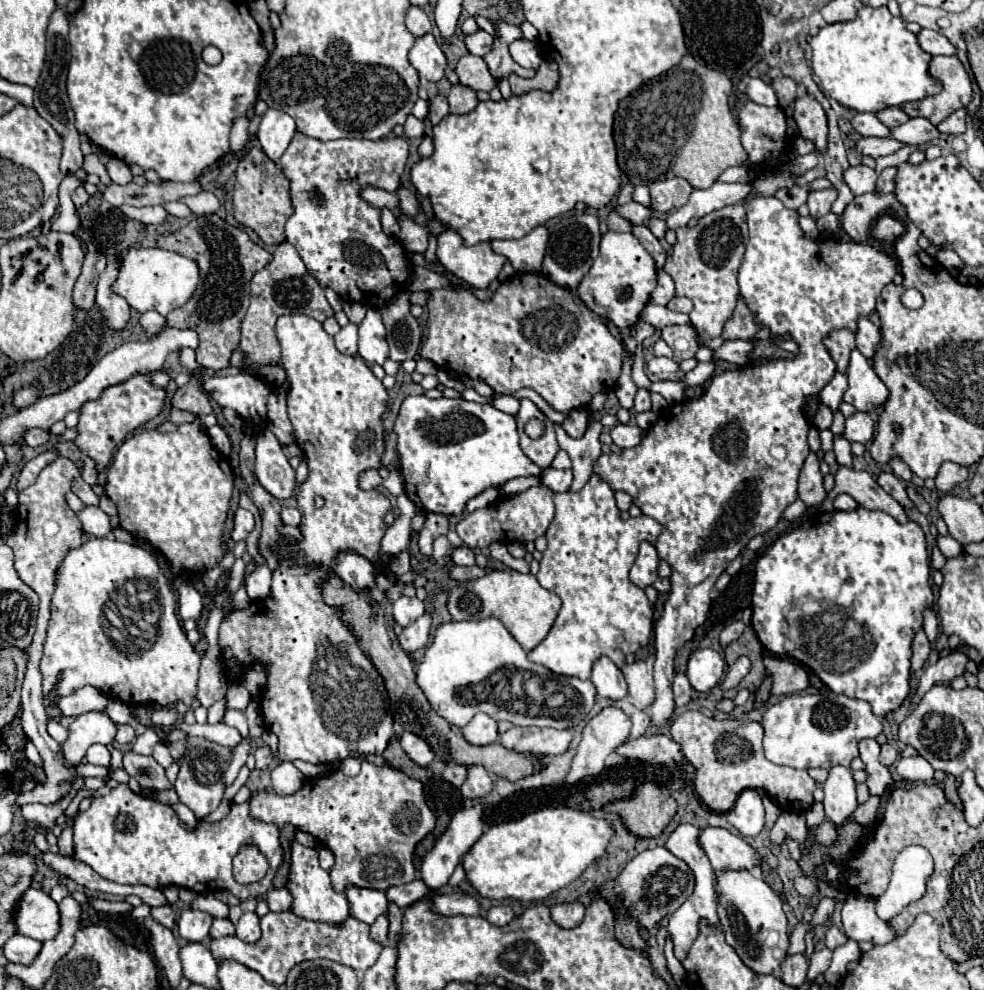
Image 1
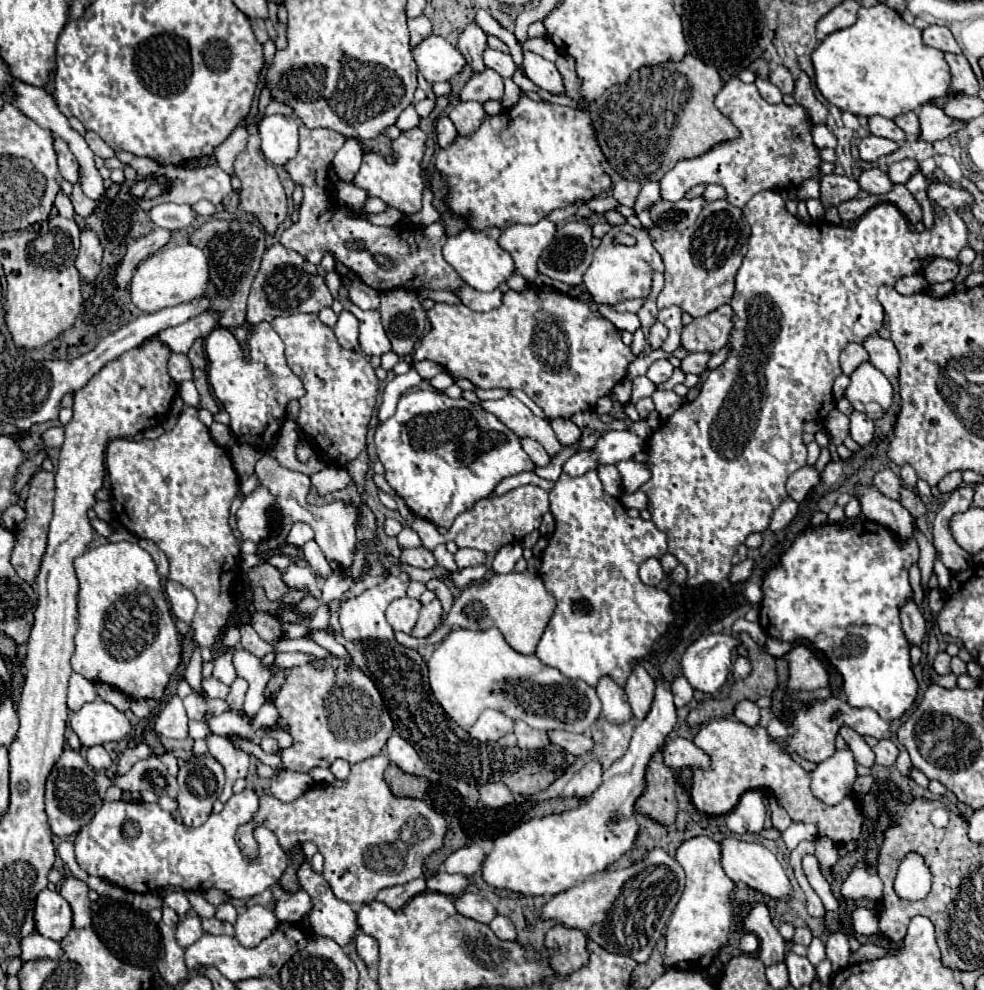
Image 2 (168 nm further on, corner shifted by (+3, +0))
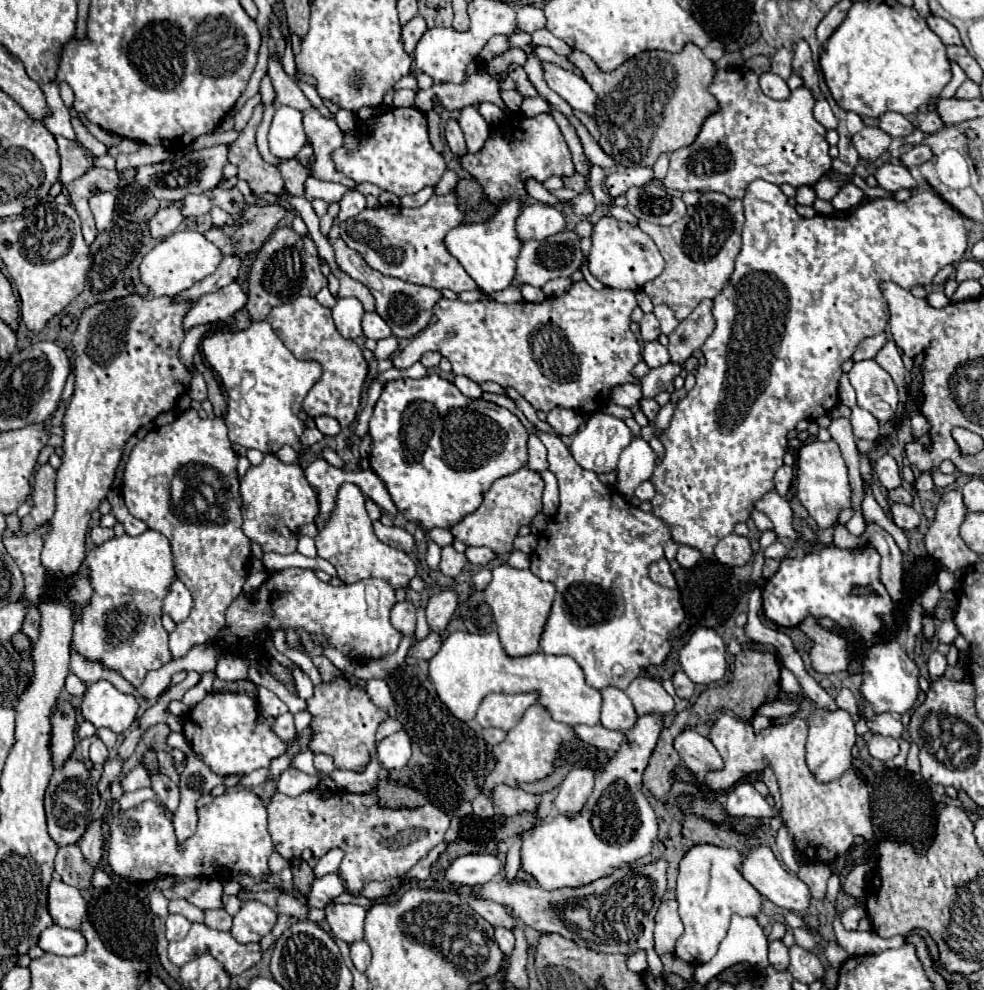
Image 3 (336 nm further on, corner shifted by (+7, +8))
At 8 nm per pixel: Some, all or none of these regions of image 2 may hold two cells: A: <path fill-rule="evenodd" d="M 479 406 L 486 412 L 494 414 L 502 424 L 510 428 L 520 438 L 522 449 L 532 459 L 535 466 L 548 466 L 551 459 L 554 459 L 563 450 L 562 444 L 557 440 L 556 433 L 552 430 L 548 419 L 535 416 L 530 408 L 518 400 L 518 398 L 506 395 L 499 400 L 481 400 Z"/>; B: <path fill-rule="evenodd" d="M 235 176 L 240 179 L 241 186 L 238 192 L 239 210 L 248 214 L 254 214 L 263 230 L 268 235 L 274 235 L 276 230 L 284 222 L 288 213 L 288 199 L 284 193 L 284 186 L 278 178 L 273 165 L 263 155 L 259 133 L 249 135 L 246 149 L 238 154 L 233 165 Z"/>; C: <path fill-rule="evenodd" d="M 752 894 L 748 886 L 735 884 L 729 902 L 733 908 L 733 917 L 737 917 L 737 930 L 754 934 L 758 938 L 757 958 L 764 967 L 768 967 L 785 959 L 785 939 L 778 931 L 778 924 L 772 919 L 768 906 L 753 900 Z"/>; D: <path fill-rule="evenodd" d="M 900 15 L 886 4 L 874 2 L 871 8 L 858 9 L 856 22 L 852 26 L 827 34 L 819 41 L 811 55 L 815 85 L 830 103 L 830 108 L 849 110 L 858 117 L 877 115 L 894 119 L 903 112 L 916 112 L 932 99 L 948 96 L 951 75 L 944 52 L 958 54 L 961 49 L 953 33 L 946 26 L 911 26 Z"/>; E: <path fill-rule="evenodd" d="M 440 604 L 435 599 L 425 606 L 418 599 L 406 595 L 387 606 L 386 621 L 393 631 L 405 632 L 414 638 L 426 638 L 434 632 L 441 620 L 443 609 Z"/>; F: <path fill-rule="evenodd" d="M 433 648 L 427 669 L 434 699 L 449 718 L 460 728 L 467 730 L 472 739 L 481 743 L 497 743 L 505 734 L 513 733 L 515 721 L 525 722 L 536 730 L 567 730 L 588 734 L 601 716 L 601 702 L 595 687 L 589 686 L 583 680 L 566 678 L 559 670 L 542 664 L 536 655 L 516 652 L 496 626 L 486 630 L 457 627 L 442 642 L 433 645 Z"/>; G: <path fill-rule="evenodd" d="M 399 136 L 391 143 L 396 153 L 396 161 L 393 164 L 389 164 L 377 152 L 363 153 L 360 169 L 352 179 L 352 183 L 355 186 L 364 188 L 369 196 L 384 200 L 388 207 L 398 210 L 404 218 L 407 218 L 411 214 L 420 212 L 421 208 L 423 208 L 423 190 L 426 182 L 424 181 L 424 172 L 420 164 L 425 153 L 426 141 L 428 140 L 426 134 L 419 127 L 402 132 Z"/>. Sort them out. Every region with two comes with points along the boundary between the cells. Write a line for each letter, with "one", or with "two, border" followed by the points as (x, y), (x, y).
A: two, border (520, 439), (524, 436), (532, 437), (551, 458)
B: one
C: one
D: two, border (922, 27), (922, 42), (925, 45), (936, 47), (943, 53)
E: two, border (423, 605), (416, 619), (409, 633)
F: two, border (514, 721), (495, 709), (487, 708), (467, 731)
G: one

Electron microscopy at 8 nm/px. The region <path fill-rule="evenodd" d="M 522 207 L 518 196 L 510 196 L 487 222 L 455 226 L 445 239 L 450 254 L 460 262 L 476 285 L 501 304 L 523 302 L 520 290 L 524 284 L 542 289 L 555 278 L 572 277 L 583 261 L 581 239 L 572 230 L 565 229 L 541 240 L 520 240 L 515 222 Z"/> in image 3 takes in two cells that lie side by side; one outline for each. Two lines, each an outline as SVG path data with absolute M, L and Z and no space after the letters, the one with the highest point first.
M510 196L499 205L496 215L487 222L463 223L452 228L446 236L445 243L450 254L460 262L476 285L489 295L509 289L513 283L517 259L523 246L523 240L520 240L515 227L522 207L518 196Z
M565 229L563 232L548 236L541 240L525 240L517 259L517 272L509 289L501 290L499 293L493 293L494 301L501 304L514 304L523 302L522 286L528 284L536 288L543 286L555 278L572 277L577 270L581 268L583 253L580 248L581 239L576 232Z

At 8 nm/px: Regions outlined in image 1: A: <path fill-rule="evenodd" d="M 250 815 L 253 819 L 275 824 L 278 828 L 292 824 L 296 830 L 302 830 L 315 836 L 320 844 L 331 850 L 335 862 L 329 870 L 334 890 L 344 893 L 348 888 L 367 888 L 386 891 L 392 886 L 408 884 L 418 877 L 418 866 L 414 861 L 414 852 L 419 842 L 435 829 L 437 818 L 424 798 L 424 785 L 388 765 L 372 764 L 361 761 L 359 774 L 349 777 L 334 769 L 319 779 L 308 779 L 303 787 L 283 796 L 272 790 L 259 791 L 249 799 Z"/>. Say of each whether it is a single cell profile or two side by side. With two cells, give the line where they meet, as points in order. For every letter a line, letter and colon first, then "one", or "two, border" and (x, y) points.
A: one

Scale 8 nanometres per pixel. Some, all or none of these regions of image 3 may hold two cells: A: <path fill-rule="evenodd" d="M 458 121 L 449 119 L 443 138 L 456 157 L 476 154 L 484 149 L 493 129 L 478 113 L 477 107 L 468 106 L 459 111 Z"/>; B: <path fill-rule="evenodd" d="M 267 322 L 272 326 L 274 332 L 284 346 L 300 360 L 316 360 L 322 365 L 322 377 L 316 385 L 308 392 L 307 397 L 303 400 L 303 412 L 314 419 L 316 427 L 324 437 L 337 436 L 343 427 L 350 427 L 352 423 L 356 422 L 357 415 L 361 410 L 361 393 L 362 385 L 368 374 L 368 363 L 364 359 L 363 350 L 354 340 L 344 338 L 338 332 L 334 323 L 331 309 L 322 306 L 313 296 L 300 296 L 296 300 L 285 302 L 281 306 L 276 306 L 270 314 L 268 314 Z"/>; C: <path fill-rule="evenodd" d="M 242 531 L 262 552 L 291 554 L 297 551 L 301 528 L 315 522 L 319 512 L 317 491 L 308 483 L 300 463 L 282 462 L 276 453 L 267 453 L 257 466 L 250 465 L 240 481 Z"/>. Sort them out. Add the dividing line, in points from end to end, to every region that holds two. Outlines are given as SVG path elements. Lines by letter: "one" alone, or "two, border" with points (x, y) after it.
A: two, border (458, 121), (457, 124), (463, 134), (468, 152)
B: two, border (313, 418), (320, 414), (329, 415), (337, 421), (341, 428)
C: one

